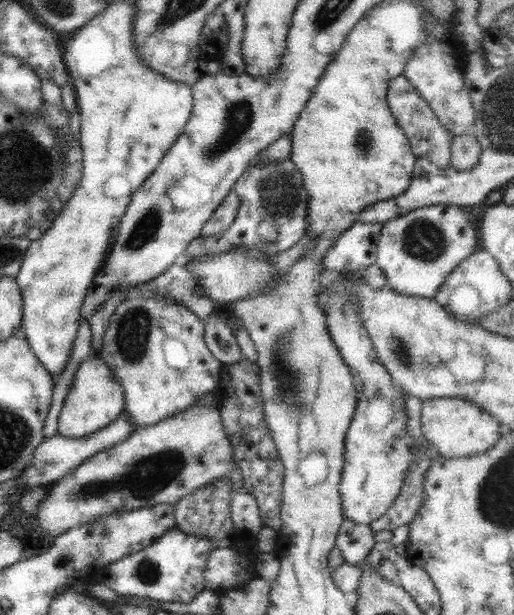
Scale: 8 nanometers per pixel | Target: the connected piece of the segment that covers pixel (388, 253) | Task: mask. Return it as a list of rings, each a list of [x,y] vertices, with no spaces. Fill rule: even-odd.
[[[433,205],[413,210],[411,214],[399,216],[382,223],[377,241],[375,264],[383,271],[388,287],[402,295],[434,298],[448,274],[464,259],[479,248],[479,232],[465,217],[463,210],[455,205]]]

